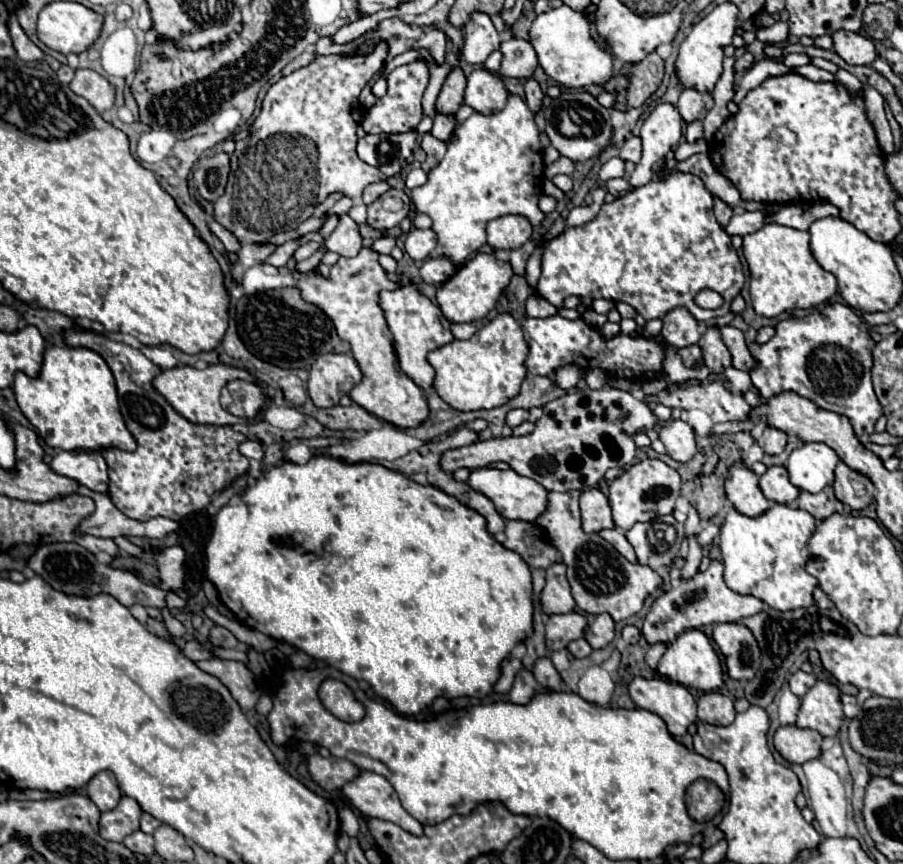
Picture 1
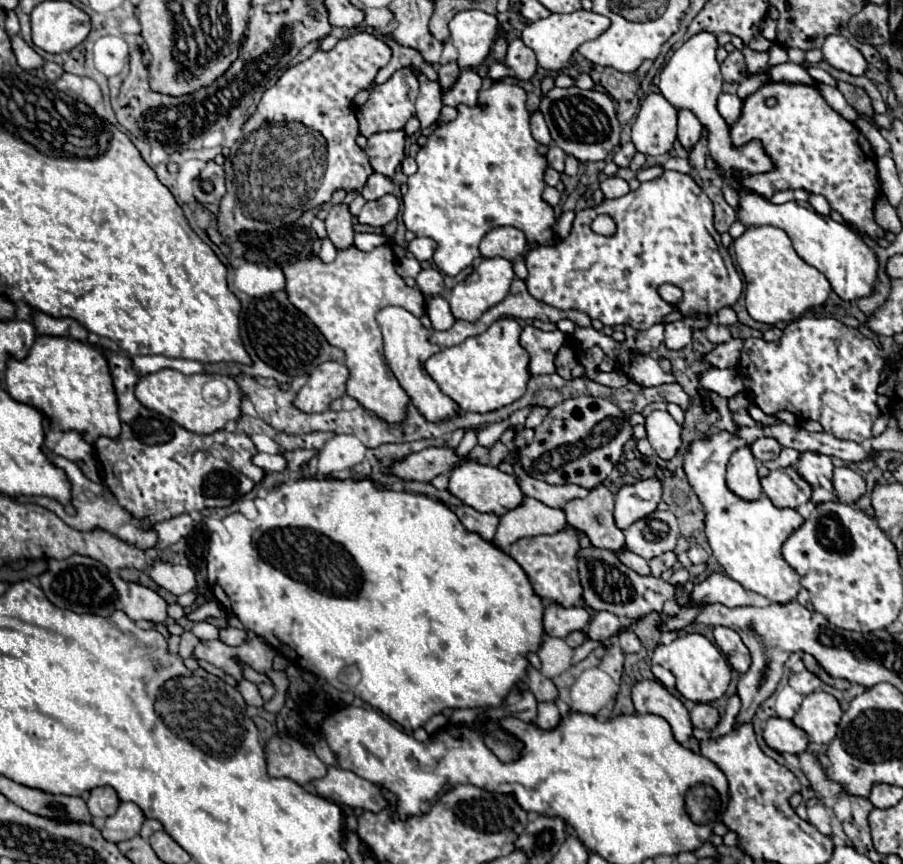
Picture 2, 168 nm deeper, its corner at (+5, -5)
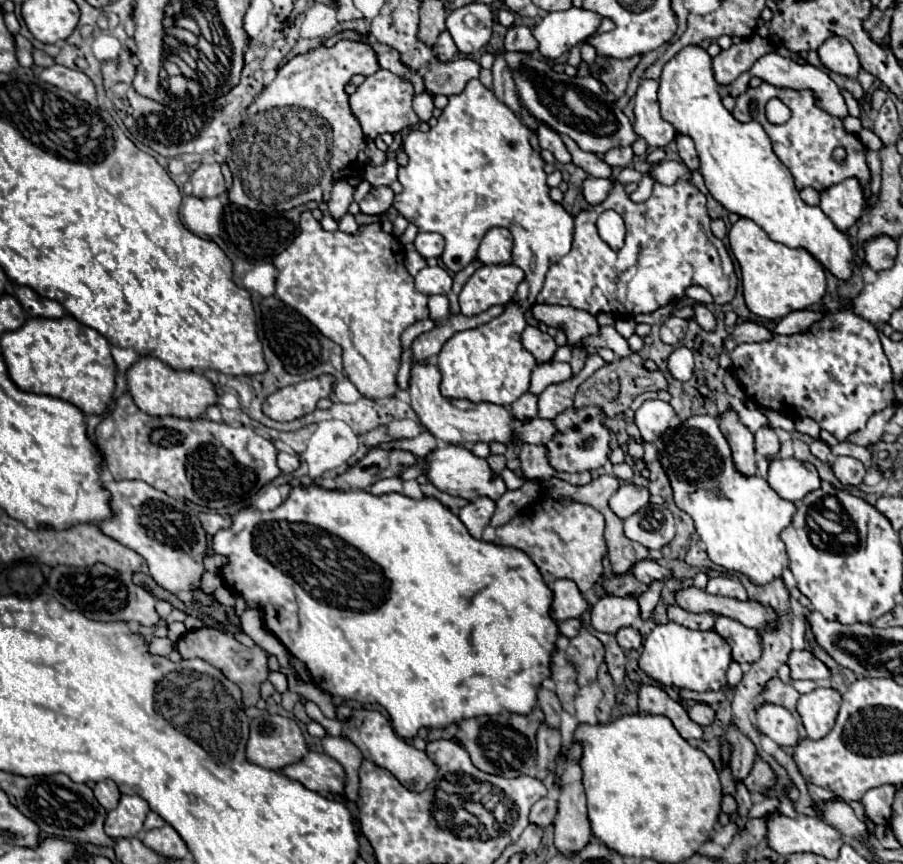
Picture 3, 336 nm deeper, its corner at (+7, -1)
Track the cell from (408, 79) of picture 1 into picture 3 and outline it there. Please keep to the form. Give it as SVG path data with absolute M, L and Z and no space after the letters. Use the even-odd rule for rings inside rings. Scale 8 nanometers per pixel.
M379 69L377 73L369 75L353 95L349 95L349 107L355 119L359 121L363 135L367 139L375 139L383 133L399 133L403 129L415 127L419 123L419 117L411 109L413 101L413 87L411 83L399 79L397 75L391 75L391 71Z

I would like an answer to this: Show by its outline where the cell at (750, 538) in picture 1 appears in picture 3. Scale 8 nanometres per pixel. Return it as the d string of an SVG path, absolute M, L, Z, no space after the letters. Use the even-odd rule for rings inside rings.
M691 415L679 427L671 427L659 441L659 459L671 481L675 505L691 515L709 559L729 571L747 575L765 585L781 577L787 563L781 531L791 523L795 505L781 499L763 477L741 475L729 453L719 423L711 415Z

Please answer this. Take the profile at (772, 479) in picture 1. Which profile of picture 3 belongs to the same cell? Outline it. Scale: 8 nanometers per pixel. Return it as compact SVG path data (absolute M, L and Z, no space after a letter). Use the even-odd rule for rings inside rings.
M789 457L771 461L767 483L779 497L795 503L801 501L807 493L819 489L821 479L813 463Z

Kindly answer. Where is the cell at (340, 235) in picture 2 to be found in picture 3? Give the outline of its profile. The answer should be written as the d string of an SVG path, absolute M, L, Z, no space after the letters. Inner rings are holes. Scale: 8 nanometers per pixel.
M339 179L339 181L333 183L331 199L327 201L327 205L329 205L329 213L331 213L335 219L341 219L341 217L347 213L349 205L351 205L351 201L353 201L353 193L355 193L355 187L349 185L345 179Z

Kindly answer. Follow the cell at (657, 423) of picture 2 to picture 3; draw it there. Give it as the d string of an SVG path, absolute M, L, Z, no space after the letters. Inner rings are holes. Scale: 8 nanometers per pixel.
M653 399L653 401L645 401L637 411L635 411L635 425L641 431L641 437L647 443L655 443L659 439L659 435L663 435L663 431L671 425L671 419L675 417L675 411L669 403Z

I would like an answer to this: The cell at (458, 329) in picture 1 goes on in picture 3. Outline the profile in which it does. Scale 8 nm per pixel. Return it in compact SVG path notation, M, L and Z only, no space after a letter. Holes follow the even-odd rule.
M431 295L429 297L429 311L433 319L447 319L449 315L449 301L445 295Z

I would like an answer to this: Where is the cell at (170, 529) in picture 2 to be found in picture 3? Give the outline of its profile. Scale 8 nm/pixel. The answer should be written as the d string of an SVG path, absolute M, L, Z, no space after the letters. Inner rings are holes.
M199 513L199 519L203 519L203 527L207 527L207 535L215 535L219 529L231 527L231 517L229 515L219 515L219 513Z

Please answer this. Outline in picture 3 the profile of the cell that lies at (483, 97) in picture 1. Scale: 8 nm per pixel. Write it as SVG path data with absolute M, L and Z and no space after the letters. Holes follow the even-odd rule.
M457 57L447 63L443 61L433 61L427 65L427 71L423 73L425 81L425 91L429 95L457 95L465 89L465 85L479 77L481 65L469 57Z

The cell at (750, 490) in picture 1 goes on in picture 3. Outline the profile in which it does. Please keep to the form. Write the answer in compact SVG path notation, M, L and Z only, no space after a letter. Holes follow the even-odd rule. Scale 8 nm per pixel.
M727 409L725 413L719 415L719 427L731 445L737 471L743 471L743 475L755 475L757 463L755 463L753 433L739 421L733 409Z

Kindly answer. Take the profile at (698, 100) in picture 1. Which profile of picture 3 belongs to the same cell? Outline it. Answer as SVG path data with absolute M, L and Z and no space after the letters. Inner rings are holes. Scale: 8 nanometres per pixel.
M677 135L677 145L679 145L679 155L681 155L683 163L689 167L689 171L697 171L699 169L699 157L695 151L695 143L685 135Z

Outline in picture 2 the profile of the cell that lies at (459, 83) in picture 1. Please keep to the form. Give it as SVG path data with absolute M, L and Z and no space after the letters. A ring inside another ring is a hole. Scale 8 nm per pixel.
M457 63L441 65L441 67L439 67L439 85L441 85L441 89L443 89L443 91L449 91L449 89L455 85L459 73L461 73L461 69L457 67Z

